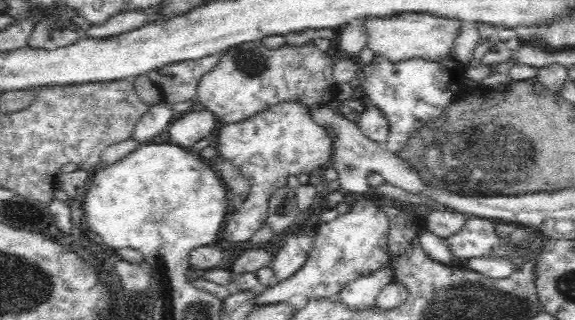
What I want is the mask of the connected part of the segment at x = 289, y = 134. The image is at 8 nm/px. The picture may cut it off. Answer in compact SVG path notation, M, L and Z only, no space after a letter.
M291 98L266 107L251 117L221 123L216 128L213 144L219 156L228 159L249 182L249 191L242 206L225 221L222 235L227 243L249 241L263 225L269 211L269 199L288 184L289 177L313 173L330 165L333 136L315 123L310 109L299 98Z

